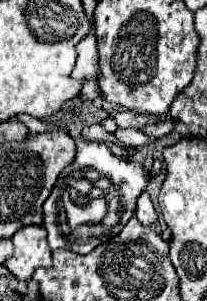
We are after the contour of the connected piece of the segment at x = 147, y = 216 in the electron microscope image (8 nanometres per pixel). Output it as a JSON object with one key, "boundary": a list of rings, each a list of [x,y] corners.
{"boundary":[[[142,192],[140,198],[136,200],[136,218],[146,226],[156,222],[156,218],[158,218],[156,210],[154,210],[154,204],[152,204],[152,200],[150,200],[150,196],[146,192]]]}

